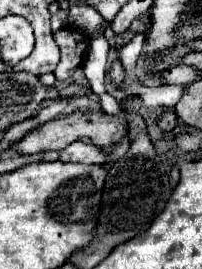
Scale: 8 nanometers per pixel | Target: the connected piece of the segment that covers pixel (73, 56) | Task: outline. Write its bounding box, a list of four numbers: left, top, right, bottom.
[54,27,88,79]

